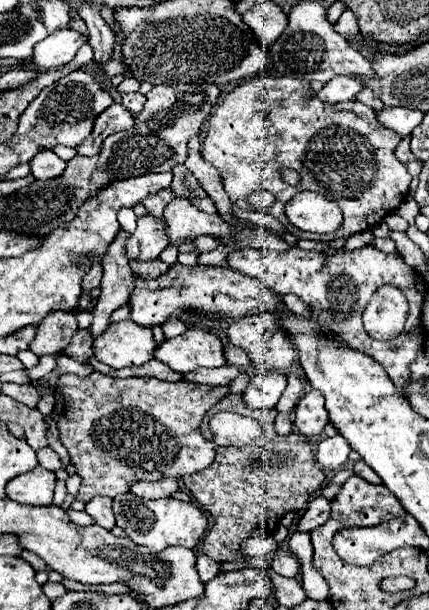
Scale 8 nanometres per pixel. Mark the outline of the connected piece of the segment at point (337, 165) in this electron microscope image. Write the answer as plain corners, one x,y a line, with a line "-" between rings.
256,76
240,86
236,86
230,94
218,102
214,108
214,116
208,122
208,134
202,142
202,158
210,162
222,176
224,188
232,202
236,202
242,210
246,210
246,196
256,190
268,190
274,194
276,202
268,208
268,214
274,216
290,234
300,238
302,230
292,226
286,220
284,204
290,200
290,186
282,182
282,168
294,168
300,174
298,192
312,190
328,200
336,200
344,212
344,224
332,234
310,234
310,240
332,240
338,236
350,236
354,232
364,232
374,228
384,220
388,212
398,208
408,194
410,174
404,164
396,160
394,148
398,144
398,136
394,132
382,128
376,122
374,110
362,102
344,102
336,104
334,112
328,102
318,100
310,92
308,80
298,80
290,76

